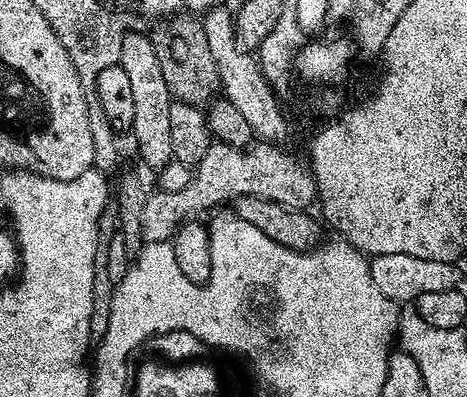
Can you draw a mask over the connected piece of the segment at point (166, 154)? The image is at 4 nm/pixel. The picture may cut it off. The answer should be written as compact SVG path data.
M131 31L122 40L122 60L120 64L128 74L134 96L136 119L132 136L142 152L142 161L153 171L165 168L172 160L172 130L168 123L171 95L168 83L164 83L164 71L160 71L162 60L156 55L156 47L149 36L139 31Z

